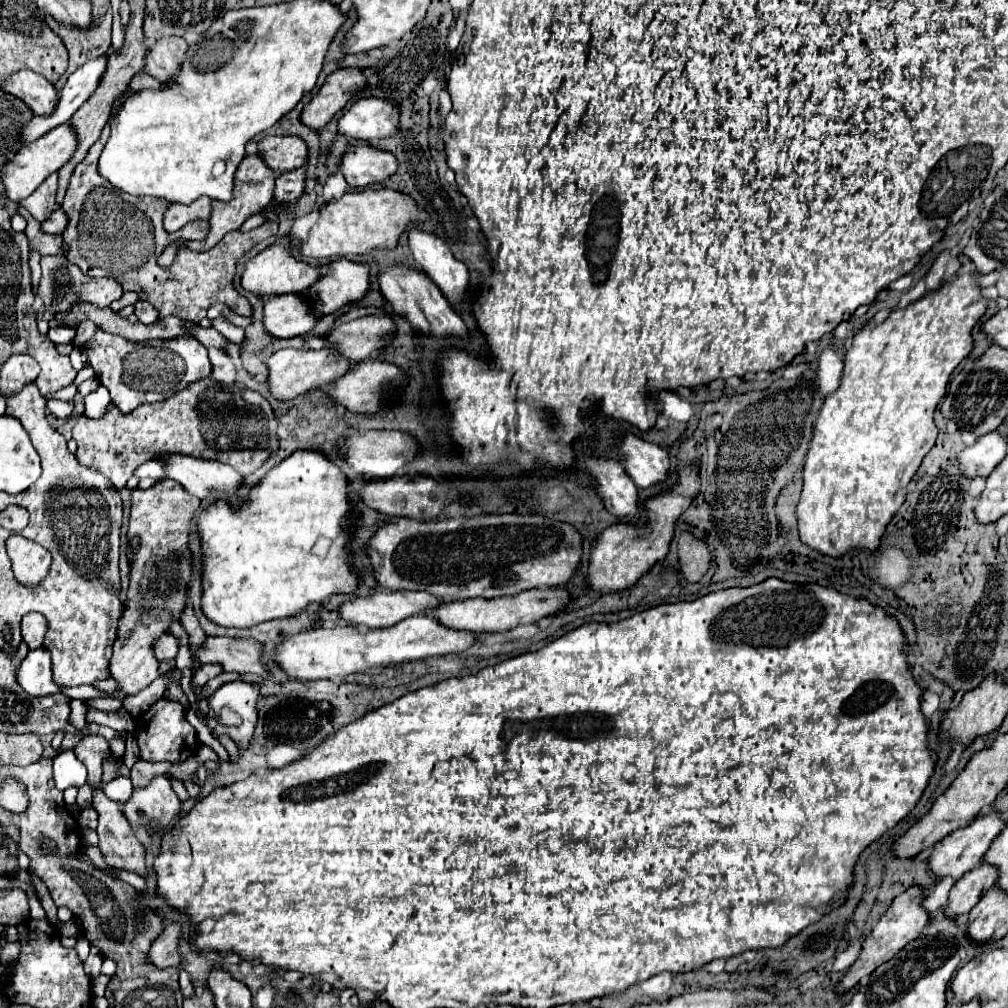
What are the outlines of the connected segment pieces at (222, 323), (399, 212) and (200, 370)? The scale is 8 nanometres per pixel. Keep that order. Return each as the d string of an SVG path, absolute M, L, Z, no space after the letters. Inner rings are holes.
M219 316L213 321L213 328L222 334L229 342L240 344L244 340L244 329L234 326L225 317Z
M364 188L358 192L346 192L342 198L330 200L312 226L308 240L300 244L300 254L310 258L324 256L348 256L366 254L376 248L394 248L402 230L412 222L424 222L428 216L418 212L416 202L408 194L400 194L390 188Z
M96 328L94 336L84 344L84 350L88 354L88 364L96 370L96 378L108 388L112 402L126 414L144 402L166 400L184 390L190 382L202 380L212 372L206 348L196 338L182 334L170 340L140 344Z

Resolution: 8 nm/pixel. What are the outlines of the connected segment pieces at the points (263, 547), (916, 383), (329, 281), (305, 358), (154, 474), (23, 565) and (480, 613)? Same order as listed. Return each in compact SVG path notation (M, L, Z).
M302 450L302 452L294 452L292 456L288 456L286 460L282 460L278 466L274 466L270 472L266 472L250 490L248 498L244 498L240 504L232 504L228 500L212 500L202 514L198 516L198 536L200 536L200 544L202 544L202 612L204 616L224 628L236 626L236 628L250 628L256 626L260 622L268 622L274 618L286 618L286 616L294 616L300 610L306 610L308 604L316 602L316 604L324 604L332 594L350 594L356 590L358 586L358 574L352 570L350 566L350 556L346 554L346 524L354 522L354 514L352 514L352 506L346 502L346 478L340 472L340 468L326 458L320 452L314 450Z
M958 274L950 284L942 286L936 292L926 294L924 298L920 298L918 302L906 306L904 310L894 310L888 314L888 318L878 324L876 328L862 328L854 340L852 340L852 348L846 352L844 356L844 374L840 380L840 386L836 392L832 392L822 410L820 416L814 424L814 436L812 436L812 444L806 456L806 464L804 464L804 488L802 488L802 496L796 508L796 516L798 516L798 532L800 532L800 540L810 546L812 550L816 550L818 554L830 556L830 558L842 558L846 552L850 550L870 550L876 552L880 546L880 538L886 532L886 526L890 524L890 520L894 518L894 514L898 512L898 508L902 506L904 498L906 498L906 486L910 484L910 480L914 478L918 466L922 464L924 456L932 450L934 442L936 442L936 424L934 424L934 410L940 404L940 400L946 394L946 386L950 380L950 374L954 372L954 368L970 354L972 350L972 328L976 326L976 322L980 320L980 316L986 312L986 298L980 292L980 286L974 284L972 274Z
M340 258L328 264L326 274L304 292L304 298L312 306L318 306L312 308L316 314L320 314L320 308L322 314L330 314L344 304L362 298L368 288L368 266Z
M284 348L276 350L272 356L266 358L266 368L268 368L268 390L276 400L292 400L306 390L314 390L318 386L330 384L342 374L348 372L352 366L350 360L340 356L338 352L330 352L330 348L320 348L320 350L296 350L296 348Z
M144 462L136 472L134 472L134 476L138 476L138 478L152 478L152 480L160 480L160 478L164 478L166 474L164 474L164 470L160 468L160 464L158 462Z
M14 534L6 542L16 578L26 586L36 586L48 574L52 556L40 544Z
M562 588L548 590L526 590L516 596L500 596L500 598L470 598L470 600L454 600L442 602L440 608L432 610L432 616L438 616L442 624L448 628L466 628L468 632L504 632L516 628L518 624L534 624L540 618L556 614L568 602L568 592Z

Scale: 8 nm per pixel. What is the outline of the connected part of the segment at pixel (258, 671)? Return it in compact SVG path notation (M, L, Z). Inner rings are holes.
M206 636L202 646L194 652L194 658L200 664L206 664L206 662L220 664L224 672L264 676L266 672L260 662L260 652L262 652L262 644L258 644L252 638Z

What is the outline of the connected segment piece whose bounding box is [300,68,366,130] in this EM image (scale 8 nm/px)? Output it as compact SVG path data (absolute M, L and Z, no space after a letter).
M338 68L328 74L318 94L304 106L300 122L312 130L318 130L330 122L330 118L346 106L346 102L364 88L366 76L358 68Z

